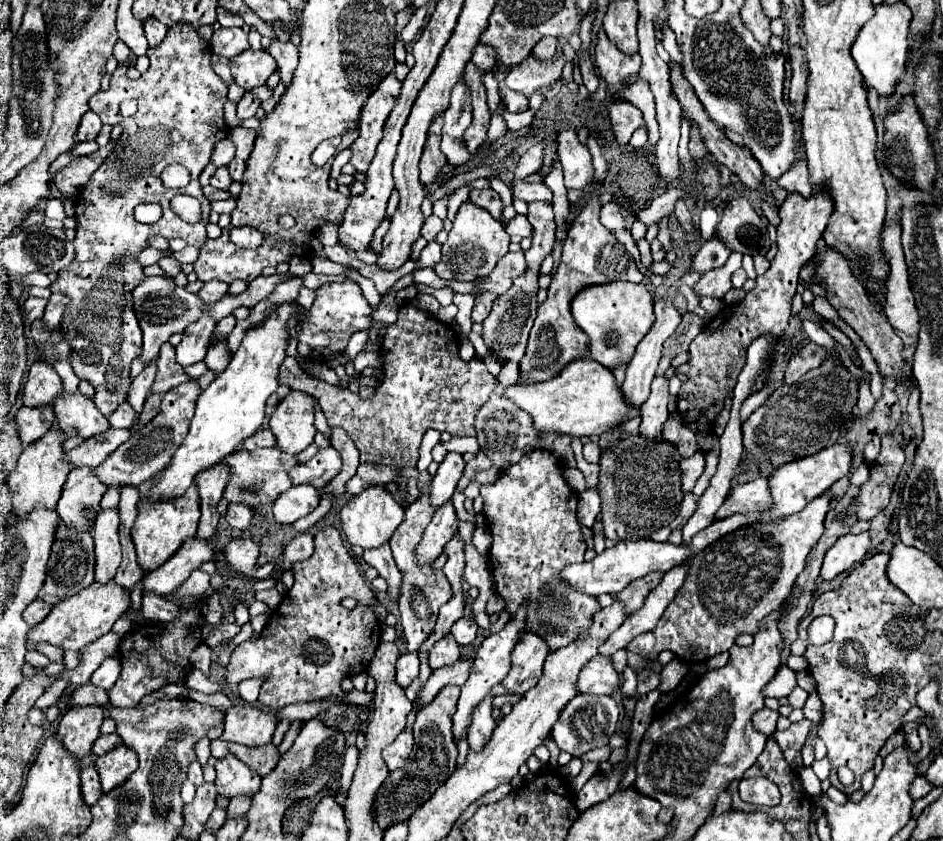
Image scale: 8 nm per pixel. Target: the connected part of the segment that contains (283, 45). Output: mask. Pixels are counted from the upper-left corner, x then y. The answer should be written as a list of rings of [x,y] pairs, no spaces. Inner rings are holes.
[[[273,38],[267,50],[277,60],[281,80],[285,84],[289,84],[291,78],[293,78],[293,70],[297,66],[297,46],[293,46],[291,42],[281,42],[281,40]]]

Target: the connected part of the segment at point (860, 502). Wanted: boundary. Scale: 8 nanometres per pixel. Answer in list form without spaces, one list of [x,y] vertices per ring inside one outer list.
[[[889,436],[885,438],[881,438],[881,452],[877,460],[869,466],[869,480],[859,488],[855,498],[855,512],[859,520],[873,520],[889,504],[889,496],[905,462],[901,446],[897,446]]]

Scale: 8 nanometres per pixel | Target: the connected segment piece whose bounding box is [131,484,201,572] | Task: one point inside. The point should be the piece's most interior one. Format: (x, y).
(160, 529)

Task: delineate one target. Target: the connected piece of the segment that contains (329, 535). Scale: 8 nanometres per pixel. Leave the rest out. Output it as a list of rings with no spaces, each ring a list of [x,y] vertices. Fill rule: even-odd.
[[[327,526],[317,530],[313,540],[313,556],[305,562],[293,564],[295,584],[283,596],[281,604],[271,610],[259,638],[239,644],[225,668],[227,684],[239,684],[241,680],[255,676],[265,678],[259,702],[271,710],[331,696],[343,700],[345,692],[341,690],[341,680],[365,672],[381,642],[381,624],[375,614],[365,608],[365,602],[375,596],[355,560],[349,556],[341,532]],[[343,598],[355,598],[359,606],[347,610],[341,604]]]

